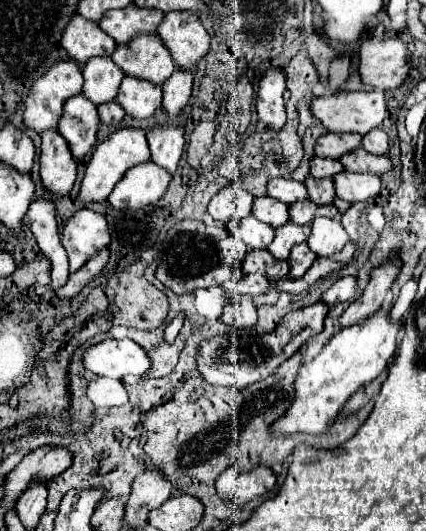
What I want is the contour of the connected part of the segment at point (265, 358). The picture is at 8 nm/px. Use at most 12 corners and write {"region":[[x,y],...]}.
{"region":[[328,305],[280,319],[274,331],[230,329],[200,343],[210,385],[244,389],[276,373],[324,327]]}

